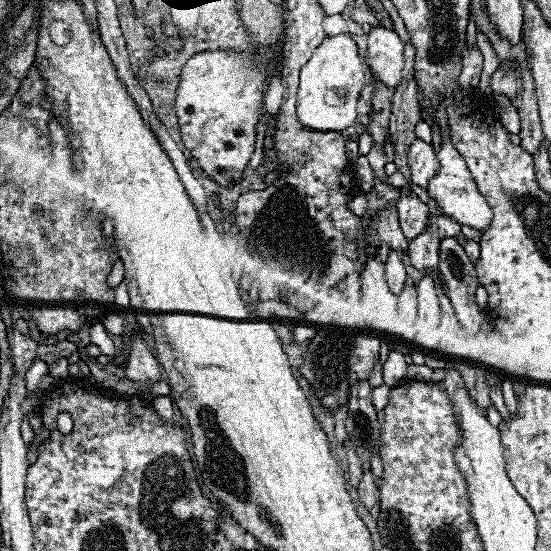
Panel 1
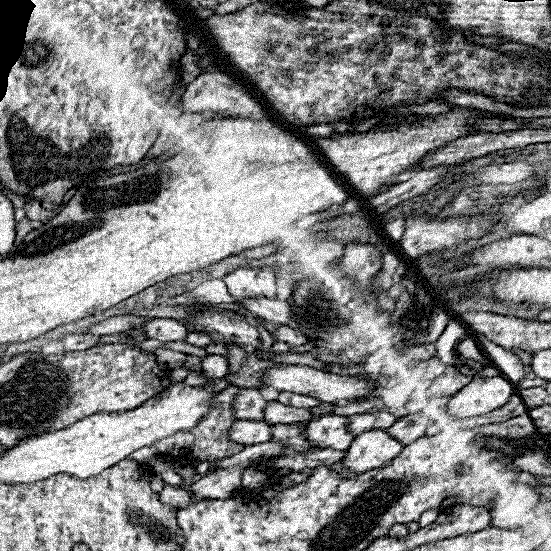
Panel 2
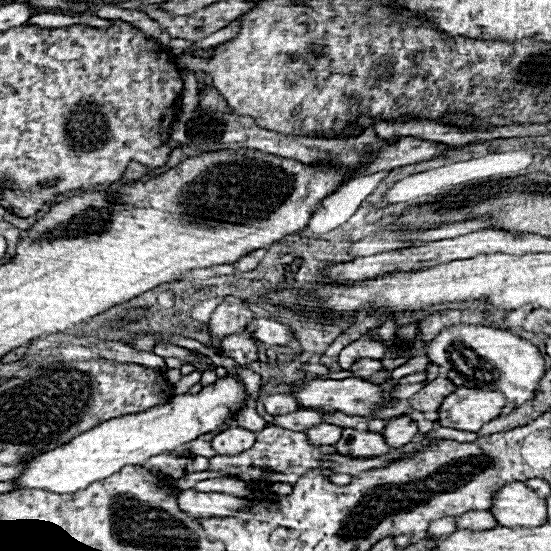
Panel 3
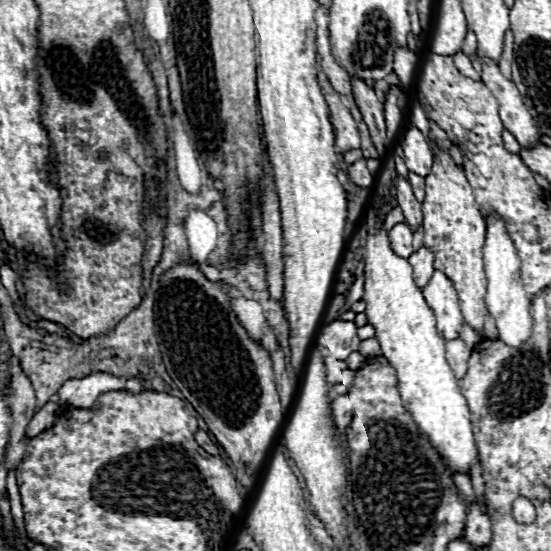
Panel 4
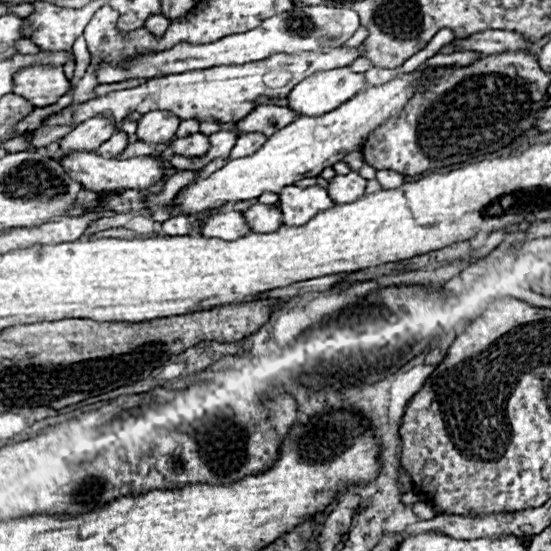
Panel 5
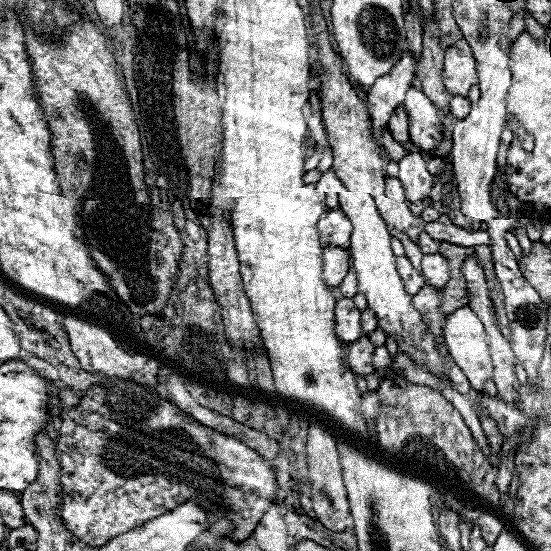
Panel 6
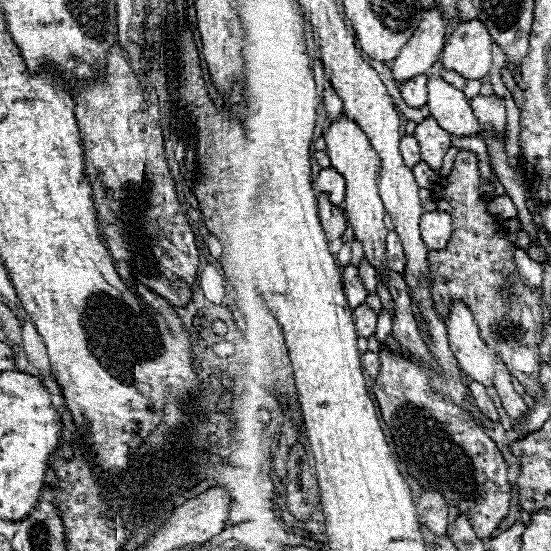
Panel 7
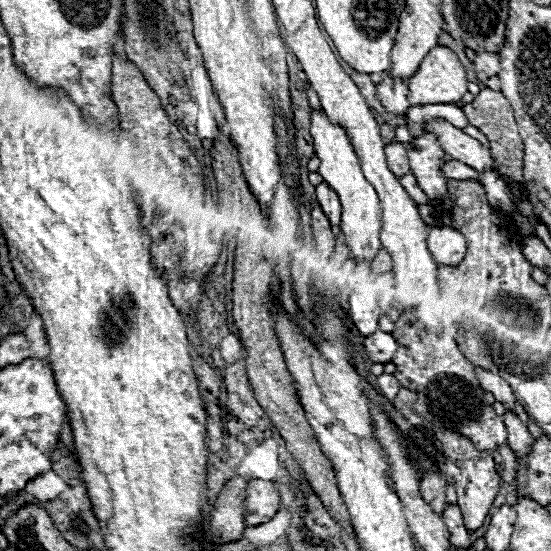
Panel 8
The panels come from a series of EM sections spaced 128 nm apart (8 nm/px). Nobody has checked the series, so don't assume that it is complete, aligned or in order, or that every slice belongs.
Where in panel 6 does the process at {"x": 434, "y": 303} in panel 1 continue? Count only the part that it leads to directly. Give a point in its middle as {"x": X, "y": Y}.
{"x": 464, "y": 336}

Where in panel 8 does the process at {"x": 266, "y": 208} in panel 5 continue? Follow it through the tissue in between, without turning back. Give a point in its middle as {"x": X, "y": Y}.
{"x": 322, "y": 229}

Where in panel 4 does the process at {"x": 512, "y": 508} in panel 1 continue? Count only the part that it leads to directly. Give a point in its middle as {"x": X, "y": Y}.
{"x": 405, "y": 325}

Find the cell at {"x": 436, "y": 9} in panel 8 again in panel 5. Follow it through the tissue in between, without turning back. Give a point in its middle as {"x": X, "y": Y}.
{"x": 96, "y": 173}

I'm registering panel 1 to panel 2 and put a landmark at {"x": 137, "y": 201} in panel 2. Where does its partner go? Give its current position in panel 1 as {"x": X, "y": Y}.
{"x": 221, "y": 421}

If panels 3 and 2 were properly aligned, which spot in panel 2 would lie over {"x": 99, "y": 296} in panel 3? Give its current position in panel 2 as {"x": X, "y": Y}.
{"x": 101, "y": 291}

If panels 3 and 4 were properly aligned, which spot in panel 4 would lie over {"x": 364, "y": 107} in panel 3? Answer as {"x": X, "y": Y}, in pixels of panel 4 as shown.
{"x": 108, "y": 214}

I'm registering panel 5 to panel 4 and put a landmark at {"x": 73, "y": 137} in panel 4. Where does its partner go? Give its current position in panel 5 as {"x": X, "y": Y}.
{"x": 136, "y": 488}

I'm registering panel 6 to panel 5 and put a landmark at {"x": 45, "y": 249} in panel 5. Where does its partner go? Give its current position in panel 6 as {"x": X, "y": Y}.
{"x": 303, "y": 58}

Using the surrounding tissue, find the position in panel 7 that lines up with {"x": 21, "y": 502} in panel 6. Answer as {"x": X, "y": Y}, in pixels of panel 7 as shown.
{"x": 8, "y": 539}

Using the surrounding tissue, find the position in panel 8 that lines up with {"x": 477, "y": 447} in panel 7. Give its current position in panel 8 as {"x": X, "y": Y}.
{"x": 473, "y": 452}

